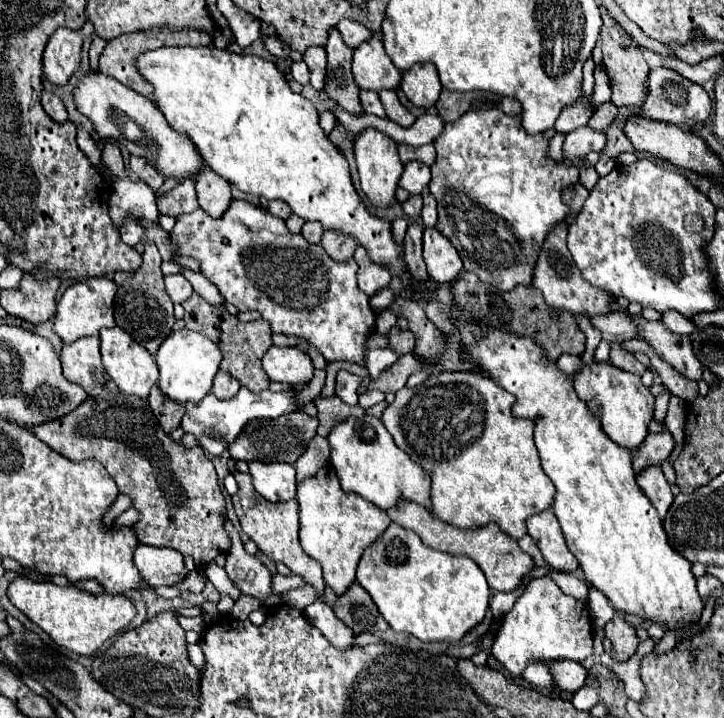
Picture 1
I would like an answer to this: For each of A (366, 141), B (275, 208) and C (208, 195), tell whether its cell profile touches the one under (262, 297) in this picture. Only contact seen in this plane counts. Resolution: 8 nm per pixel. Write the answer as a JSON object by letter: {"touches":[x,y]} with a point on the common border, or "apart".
{"A":"apart","B":{"touches":[275,216]},"C":{"touches":[214,216]}}

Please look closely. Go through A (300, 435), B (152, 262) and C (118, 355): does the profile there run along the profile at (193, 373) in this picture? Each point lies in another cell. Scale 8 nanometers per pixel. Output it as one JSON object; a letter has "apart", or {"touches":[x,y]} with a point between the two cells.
{"A":"apart","B":{"touches":[162,342]},"C":{"touches":[158,370]}}

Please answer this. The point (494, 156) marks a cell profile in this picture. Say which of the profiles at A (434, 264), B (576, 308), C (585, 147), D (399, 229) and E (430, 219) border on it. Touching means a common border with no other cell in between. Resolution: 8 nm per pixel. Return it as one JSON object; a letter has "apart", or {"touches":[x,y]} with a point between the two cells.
{"A":{"touches":[452,245]},"B":{"touches":[540,250]},"C":{"touches":[571,161]},"D":"apart","E":{"touches":[436,206]}}

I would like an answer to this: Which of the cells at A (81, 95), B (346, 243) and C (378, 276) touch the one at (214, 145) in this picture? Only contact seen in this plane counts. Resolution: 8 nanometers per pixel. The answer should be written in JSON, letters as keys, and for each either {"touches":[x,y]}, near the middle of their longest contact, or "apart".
{"A":{"touches":[179,132]},"B":{"touches":[344,234]},"C":{"touches":[376,262]}}

